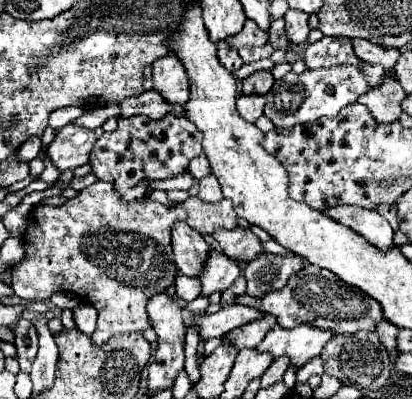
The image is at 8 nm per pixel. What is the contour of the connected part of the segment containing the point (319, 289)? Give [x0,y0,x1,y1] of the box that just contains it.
[237,264,383,334]

